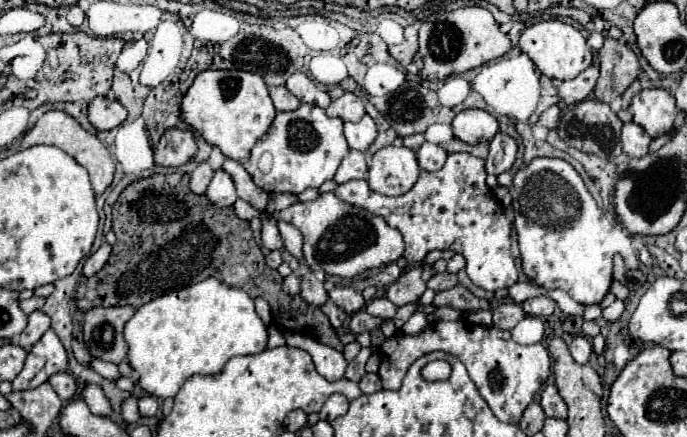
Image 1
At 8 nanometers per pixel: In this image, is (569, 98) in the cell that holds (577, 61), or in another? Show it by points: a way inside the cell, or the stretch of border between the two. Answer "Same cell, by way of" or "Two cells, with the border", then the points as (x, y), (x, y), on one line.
Two cells, with the border (558, 83), (576, 78), (580, 72), (583, 72), (595, 62)

